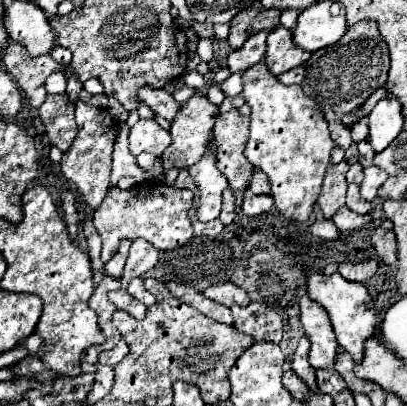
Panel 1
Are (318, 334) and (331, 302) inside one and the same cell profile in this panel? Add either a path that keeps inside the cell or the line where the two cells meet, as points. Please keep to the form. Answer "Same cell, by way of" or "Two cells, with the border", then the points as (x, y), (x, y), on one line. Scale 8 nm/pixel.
Two cells, with the border (306, 294), (327, 311), (338, 346)

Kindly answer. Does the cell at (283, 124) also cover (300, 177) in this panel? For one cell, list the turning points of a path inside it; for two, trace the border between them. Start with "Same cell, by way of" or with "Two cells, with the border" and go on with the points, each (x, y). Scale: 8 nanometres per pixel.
Same cell, by way of (287, 129)

